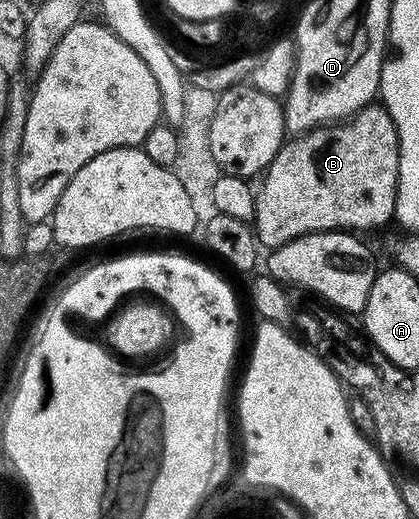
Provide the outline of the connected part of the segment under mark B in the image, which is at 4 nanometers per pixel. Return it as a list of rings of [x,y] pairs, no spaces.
[[[372,102],[366,104],[360,112],[355,112],[352,116],[348,116],[346,120],[339,121],[338,124],[330,125],[328,128],[317,128],[306,134],[299,134],[288,139],[282,150],[273,158],[273,162],[269,162],[262,180],[263,185],[258,185],[255,193],[253,227],[255,229],[255,239],[264,249],[276,248],[293,238],[313,234],[314,232],[346,230],[352,234],[364,234],[363,232],[371,232],[374,228],[383,228],[387,223],[392,223],[395,220],[395,200],[399,197],[399,139],[397,138],[397,126],[393,122],[389,110],[384,108],[382,103]]]

